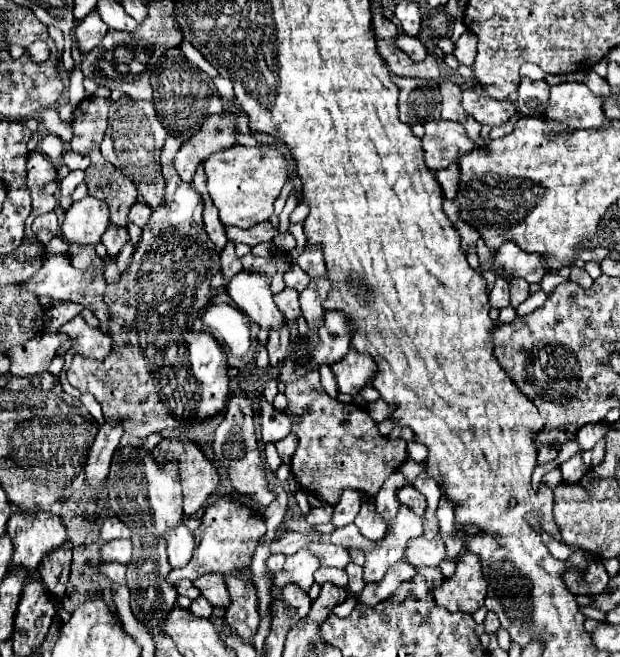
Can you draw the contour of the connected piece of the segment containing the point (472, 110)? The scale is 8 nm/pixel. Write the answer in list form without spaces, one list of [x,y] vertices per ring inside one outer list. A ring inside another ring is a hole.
[[[466,89],[462,93],[462,107],[480,123],[488,127],[502,127],[516,115],[517,109],[512,101],[496,101],[482,91]]]

